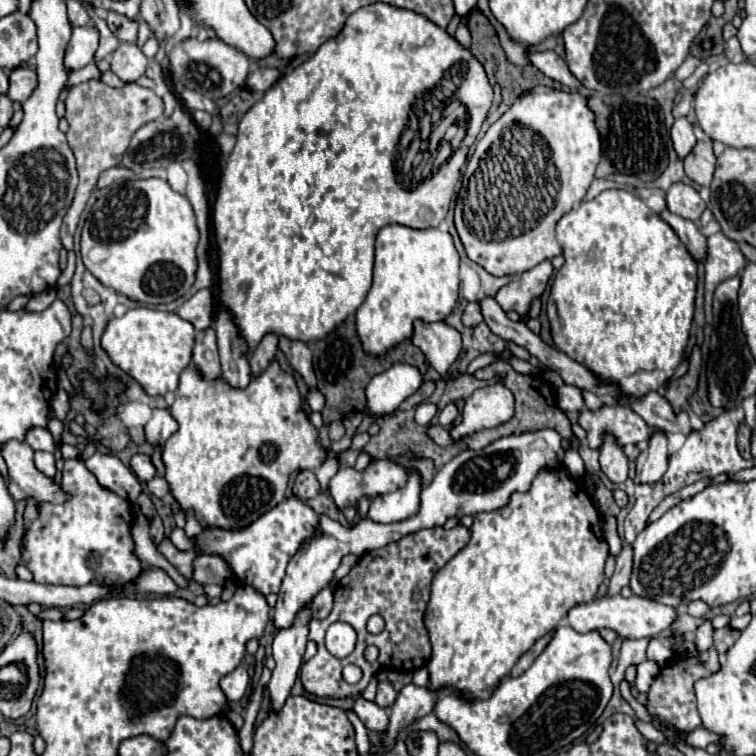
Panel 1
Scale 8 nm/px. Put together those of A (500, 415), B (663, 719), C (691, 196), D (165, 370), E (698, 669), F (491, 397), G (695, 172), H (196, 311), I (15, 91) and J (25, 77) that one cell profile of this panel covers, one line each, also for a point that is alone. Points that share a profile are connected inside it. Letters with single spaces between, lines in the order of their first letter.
A F
B E
C
D
G
H
I J

